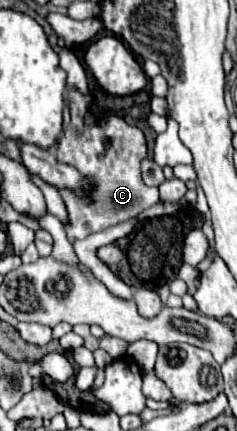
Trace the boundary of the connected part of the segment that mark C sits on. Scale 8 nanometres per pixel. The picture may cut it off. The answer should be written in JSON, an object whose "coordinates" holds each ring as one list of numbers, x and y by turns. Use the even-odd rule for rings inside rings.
{"coordinates":[[71,90,67,100,71,102,71,114,77,120,81,120,81,124,73,120,73,124,67,126,67,130,61,136,59,148,57,148,57,160,69,166,75,166,79,172,83,172,95,182,93,194,59,190,65,200,67,212,69,212,69,224,65,226,67,238,73,242,77,238,85,238,93,232,119,224,127,218,133,218,141,210,147,210,159,204,159,190,145,186,141,180,139,164,147,156,147,144,139,128,129,126,125,120,117,116,109,116,101,124,99,122,85,124,85,116,89,114,87,106,91,102,91,96,83,96,81,92]]}

